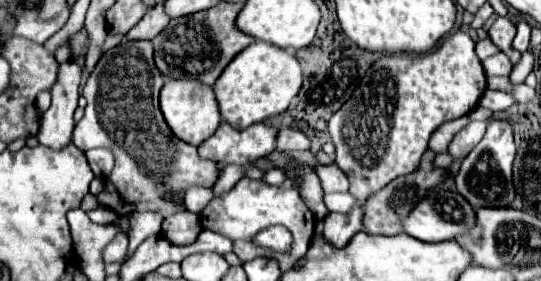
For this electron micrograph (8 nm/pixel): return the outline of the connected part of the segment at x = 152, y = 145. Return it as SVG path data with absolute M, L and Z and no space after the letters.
M126 38L116 48L104 52L82 90L82 96L88 100L86 114L74 126L72 144L76 148L80 148L82 152L86 152L90 148L98 148L98 146L112 148L116 166L112 170L112 176L106 180L106 188L98 200L102 206L116 210L120 216L130 214L134 210L158 210L166 218L170 214L182 212L184 208L178 208L176 204L166 202L164 192L178 192L178 190L184 192L192 184L214 186L214 182L216 182L216 164L210 160L202 160L198 156L196 148L182 142L180 138L176 138L170 132L168 124L164 122L164 116L162 116L160 104L158 104L158 94L160 94L160 88L164 86L164 78L162 78L160 70L156 68L152 54L154 54L154 50L152 50L150 42L130 42Z

